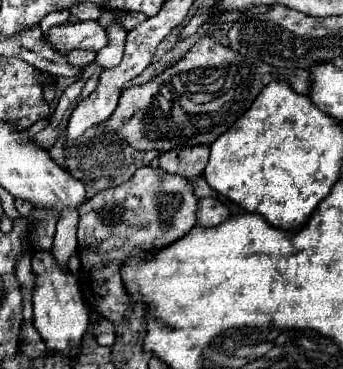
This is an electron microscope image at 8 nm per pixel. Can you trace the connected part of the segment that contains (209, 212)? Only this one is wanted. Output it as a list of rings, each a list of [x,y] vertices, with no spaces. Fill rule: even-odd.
[[[201,198],[197,204],[197,224],[217,226],[229,218],[229,210],[215,198]]]

